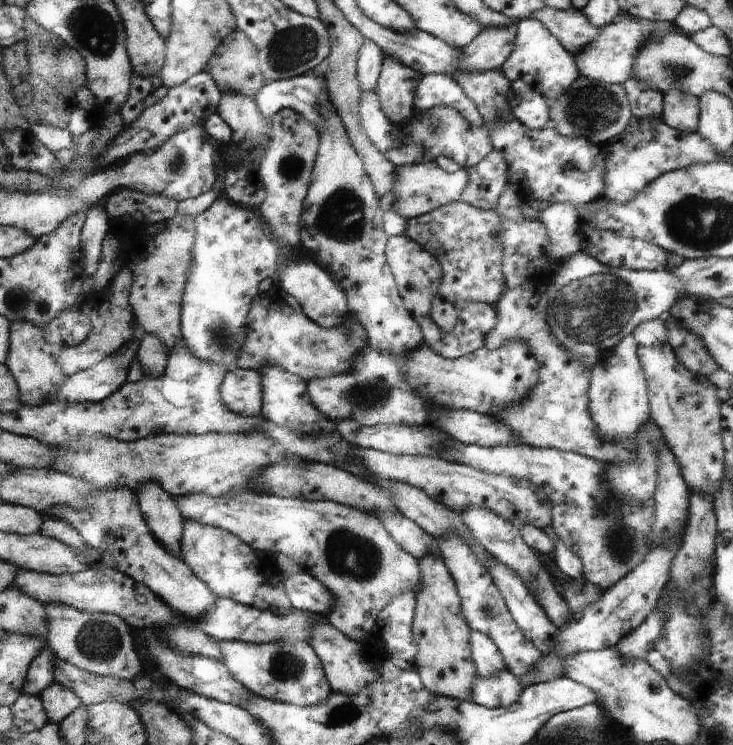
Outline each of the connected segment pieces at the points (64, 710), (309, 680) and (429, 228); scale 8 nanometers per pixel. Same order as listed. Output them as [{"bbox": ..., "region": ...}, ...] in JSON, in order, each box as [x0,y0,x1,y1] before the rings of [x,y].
[{"bbox":[39,682,81,724],"region":[[[56,682],[50,684],[39,697],[43,702],[49,722],[60,724],[81,704],[81,699],[73,690]]]},{"bbox":[220,638,333,706],"region":[[[282,638],[270,644],[220,641],[222,662],[250,692],[262,698],[296,706],[318,706],[333,693],[324,663],[312,646],[294,638]]]},{"bbox":[406,202,509,332],"region":[[[449,202],[446,206],[438,206],[432,212],[408,219],[408,226],[406,226],[408,238],[412,238],[426,252],[429,252],[440,263],[443,270],[443,279],[440,282],[438,292],[432,299],[430,312],[432,320],[442,332],[454,330],[459,312],[464,310],[466,302],[494,304],[498,298],[504,296],[504,290],[509,289],[508,284],[504,282],[505,278],[502,276],[502,272],[500,272],[502,252],[504,252],[502,244],[496,238],[500,234],[500,230],[502,230],[502,224],[500,224],[500,218],[494,214],[494,211],[482,210],[465,202]]]}]

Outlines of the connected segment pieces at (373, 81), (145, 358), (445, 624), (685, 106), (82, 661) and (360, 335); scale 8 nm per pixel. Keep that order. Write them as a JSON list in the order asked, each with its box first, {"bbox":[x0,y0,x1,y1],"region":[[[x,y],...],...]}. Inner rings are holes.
[{"bbox":[357,39,384,92],"region":[[[366,39],[366,44],[362,46],[361,52],[358,53],[357,60],[357,78],[360,80],[361,89],[366,92],[374,92],[378,90],[378,81],[381,80],[381,65],[384,64],[384,52],[377,44]]]},{"bbox":[137,333,169,378],"region":[[[140,333],[141,343],[137,350],[137,361],[144,375],[154,378],[164,374],[169,350],[155,334]]]},{"bbox":[414,554,477,701],"region":[[[436,554],[419,559],[422,568],[422,590],[416,596],[414,636],[418,642],[418,673],[426,690],[434,695],[470,701],[470,688],[477,667],[470,654],[470,628],[462,614],[461,595],[443,559]]]},{"bbox":[661,89,700,132],"region":[[[675,89],[663,95],[661,120],[681,132],[697,132],[700,125],[700,99]]]},{"bbox":[44,603,144,683],"region":[[[60,603],[44,606],[48,618],[45,644],[57,658],[92,674],[111,676],[117,683],[134,682],[141,677],[144,669],[134,648],[132,628],[125,619],[108,613],[82,612]]]},{"bbox":[237,293,368,381],"region":[[[262,293],[260,296],[258,302],[254,302],[254,310],[249,310],[246,340],[242,344],[242,354],[238,358],[237,368],[257,371],[264,368],[280,368],[300,376],[305,381],[326,378],[348,372],[350,362],[353,362],[356,354],[368,345],[366,329],[354,316],[344,318],[334,328],[326,328],[318,326],[300,306],[294,308],[290,304],[286,308],[276,308],[276,300],[272,302],[272,294]]]}]

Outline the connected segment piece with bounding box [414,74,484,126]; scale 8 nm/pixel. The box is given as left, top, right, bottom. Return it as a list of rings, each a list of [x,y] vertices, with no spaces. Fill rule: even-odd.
[[[445,74],[423,75],[414,98],[414,111],[426,114],[434,106],[456,108],[472,126],[483,126],[482,115],[455,80]]]

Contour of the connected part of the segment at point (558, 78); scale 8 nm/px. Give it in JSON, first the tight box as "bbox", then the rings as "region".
{"bbox":[501,18,581,100],"region":[[[528,18],[517,22],[516,40],[512,46],[512,52],[508,60],[501,66],[504,76],[514,82],[517,78],[530,82],[536,86],[541,94],[546,94],[546,98],[556,100],[565,89],[573,86],[581,72],[578,70],[577,59],[574,54],[567,51],[558,38],[538,20]]]}

